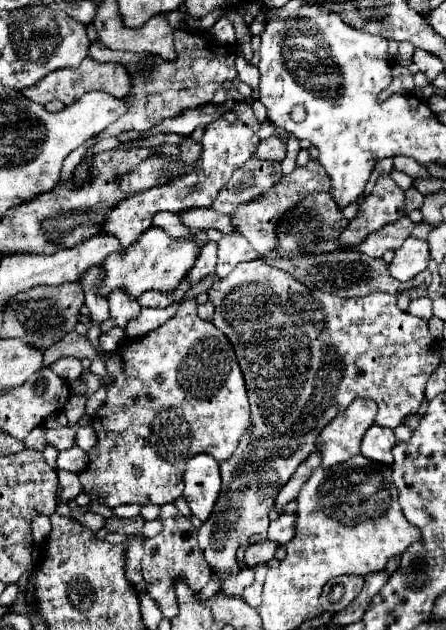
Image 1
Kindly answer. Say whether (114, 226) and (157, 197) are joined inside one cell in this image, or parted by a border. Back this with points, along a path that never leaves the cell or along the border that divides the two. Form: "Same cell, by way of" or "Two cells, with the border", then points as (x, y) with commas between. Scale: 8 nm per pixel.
Same cell, by way of (129, 213)

